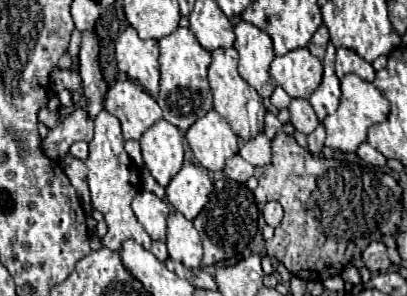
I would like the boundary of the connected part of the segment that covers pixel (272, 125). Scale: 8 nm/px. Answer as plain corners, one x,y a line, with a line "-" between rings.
268,112
268,114
266,114
266,126
264,126
266,136
272,140
272,138
274,138
274,134
276,134
280,128
282,128
280,120
278,120
278,118
276,118
272,112

